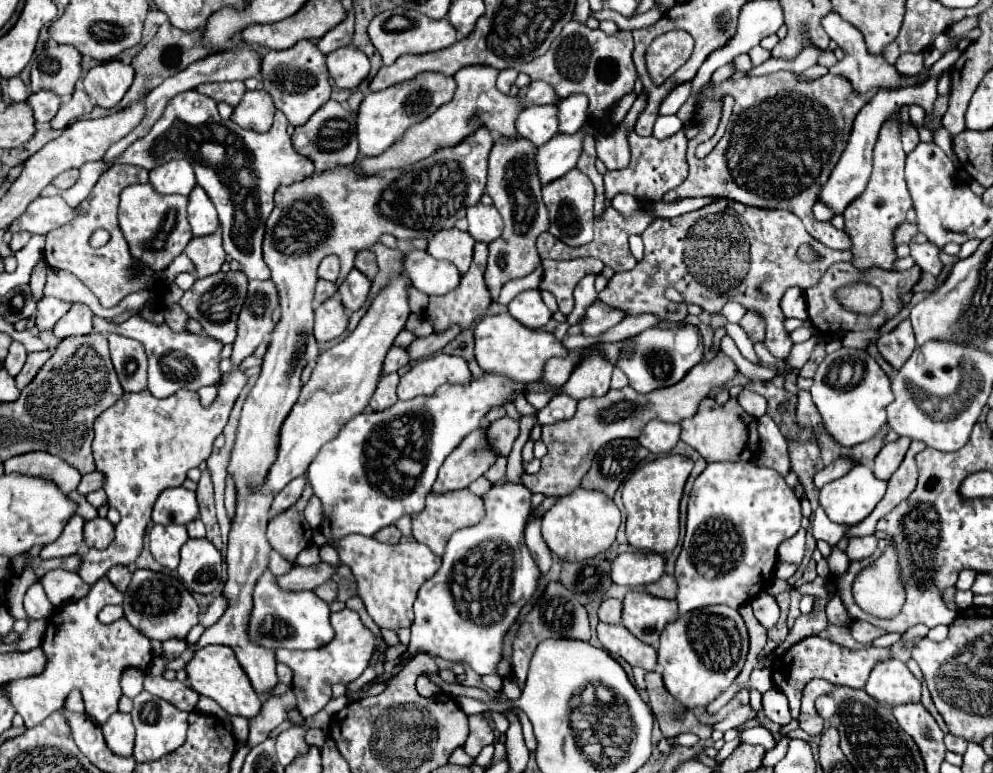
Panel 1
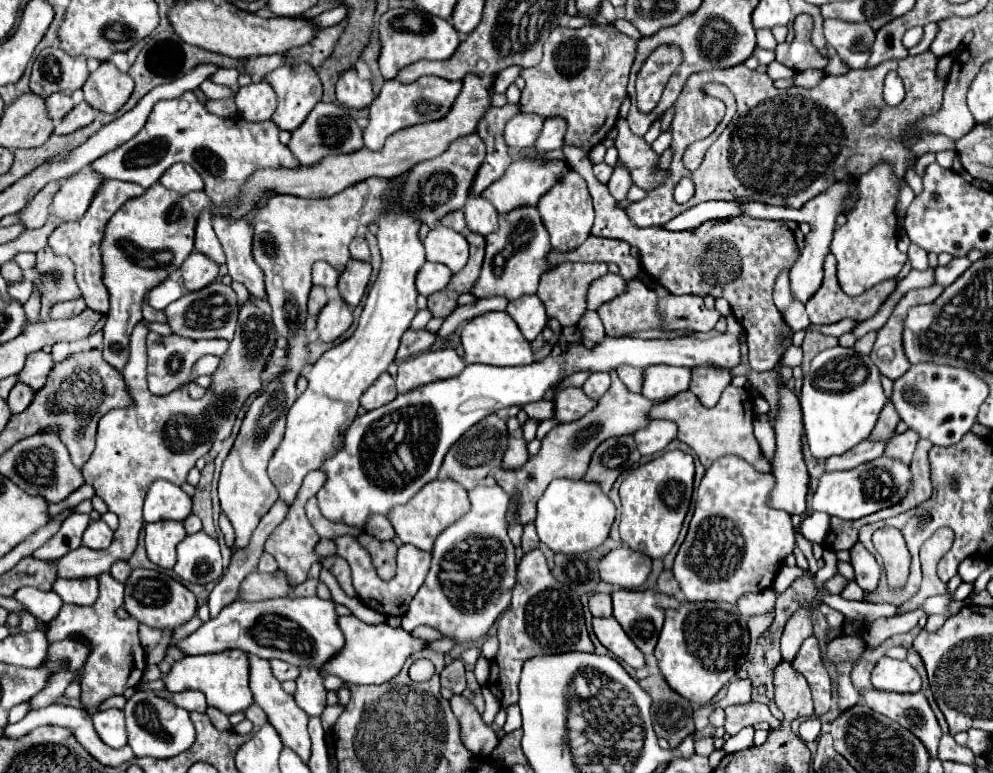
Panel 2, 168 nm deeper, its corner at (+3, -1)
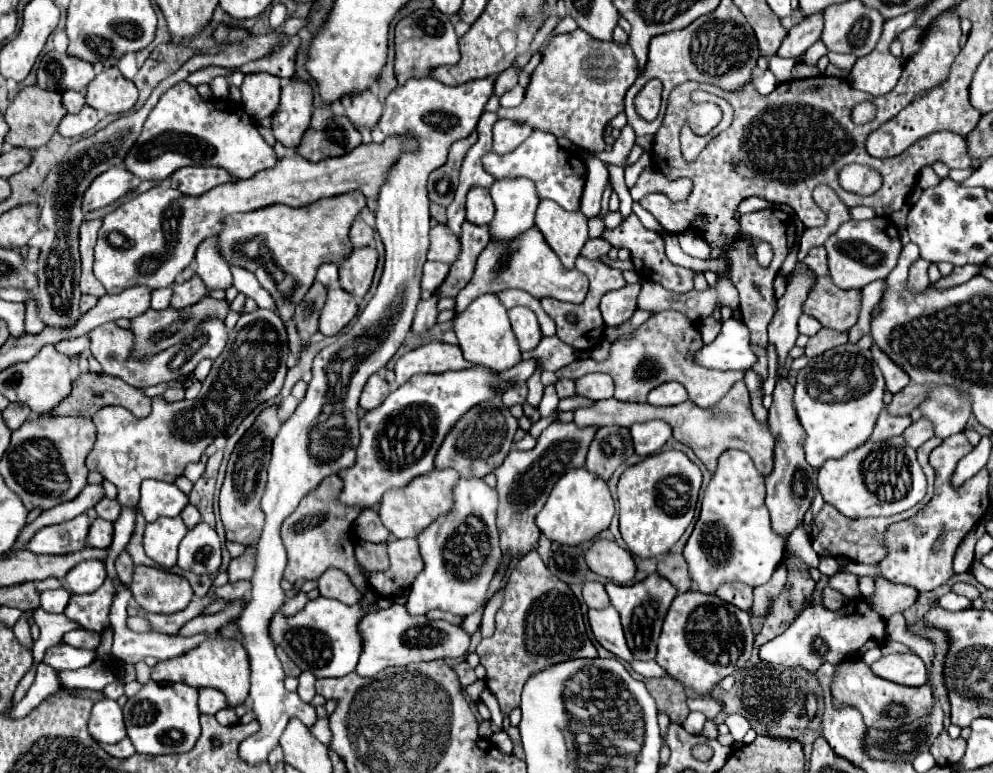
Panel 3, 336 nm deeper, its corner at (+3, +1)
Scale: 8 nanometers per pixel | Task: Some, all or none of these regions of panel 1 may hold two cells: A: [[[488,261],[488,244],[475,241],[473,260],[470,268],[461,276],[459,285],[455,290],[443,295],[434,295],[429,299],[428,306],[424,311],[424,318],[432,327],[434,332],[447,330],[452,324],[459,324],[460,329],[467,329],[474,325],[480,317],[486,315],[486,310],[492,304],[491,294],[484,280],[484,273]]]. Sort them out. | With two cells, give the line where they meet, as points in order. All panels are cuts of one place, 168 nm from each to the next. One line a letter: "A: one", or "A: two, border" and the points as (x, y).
A: one

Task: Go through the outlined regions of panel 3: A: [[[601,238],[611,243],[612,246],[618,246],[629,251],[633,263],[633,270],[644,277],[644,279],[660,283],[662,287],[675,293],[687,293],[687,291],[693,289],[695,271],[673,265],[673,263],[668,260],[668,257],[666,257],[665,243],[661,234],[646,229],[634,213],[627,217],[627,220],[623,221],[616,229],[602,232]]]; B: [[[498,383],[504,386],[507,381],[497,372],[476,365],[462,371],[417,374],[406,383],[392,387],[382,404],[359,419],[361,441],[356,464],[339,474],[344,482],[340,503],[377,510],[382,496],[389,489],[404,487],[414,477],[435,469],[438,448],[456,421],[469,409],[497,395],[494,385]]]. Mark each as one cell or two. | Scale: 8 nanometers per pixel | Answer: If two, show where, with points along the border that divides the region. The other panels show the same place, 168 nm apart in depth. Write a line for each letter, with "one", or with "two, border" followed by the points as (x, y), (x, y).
A: one
B: one

